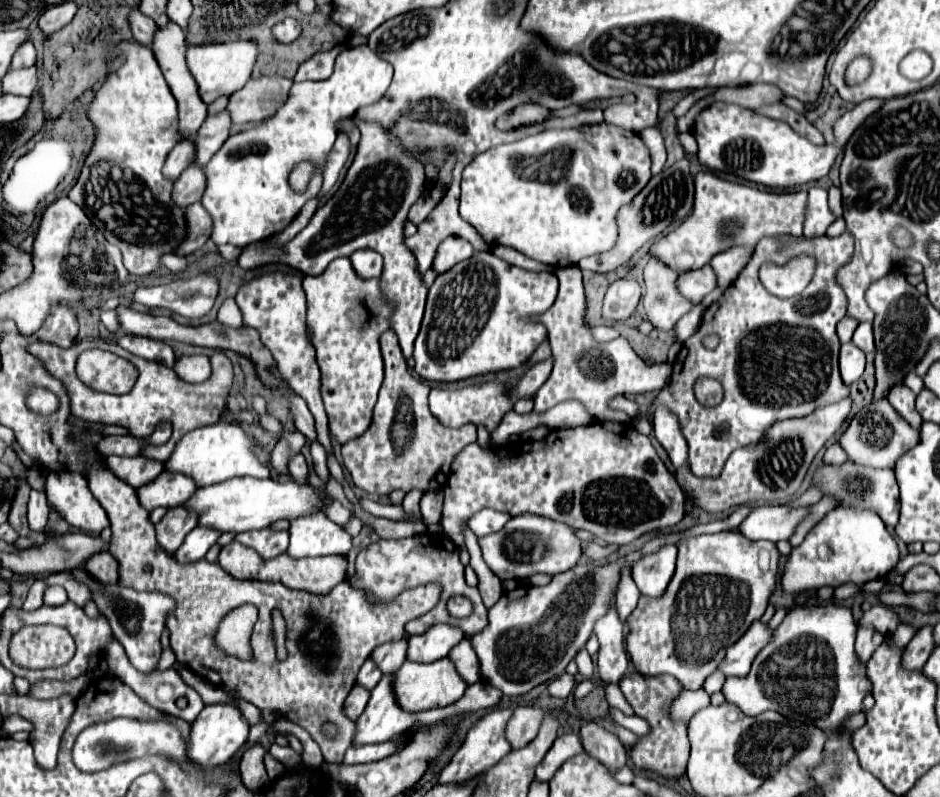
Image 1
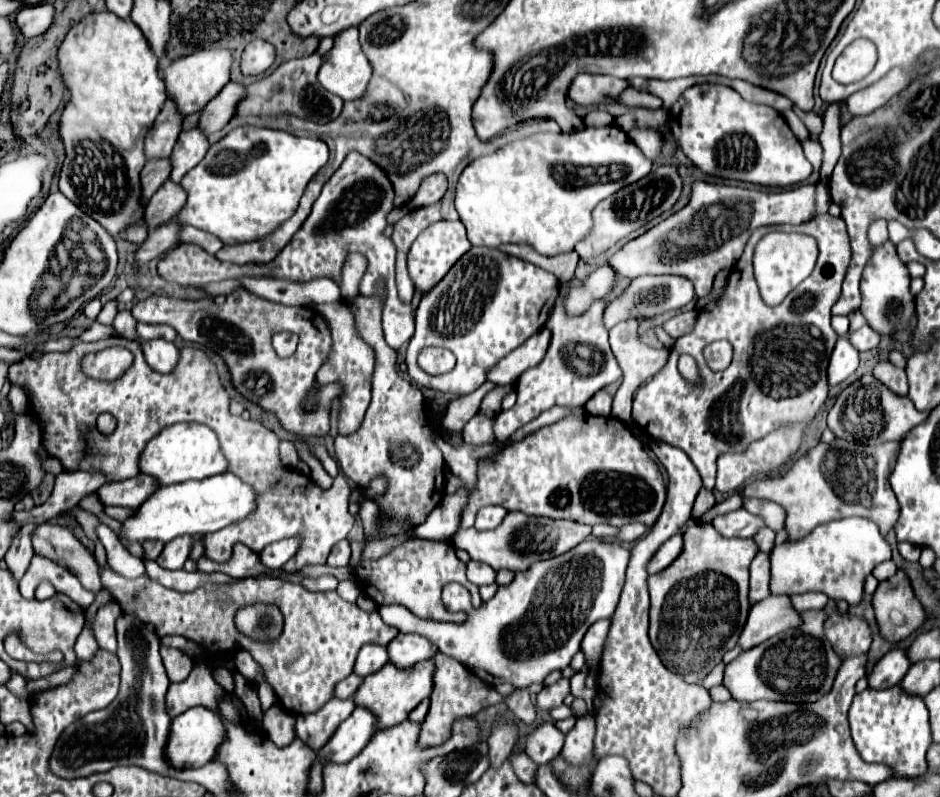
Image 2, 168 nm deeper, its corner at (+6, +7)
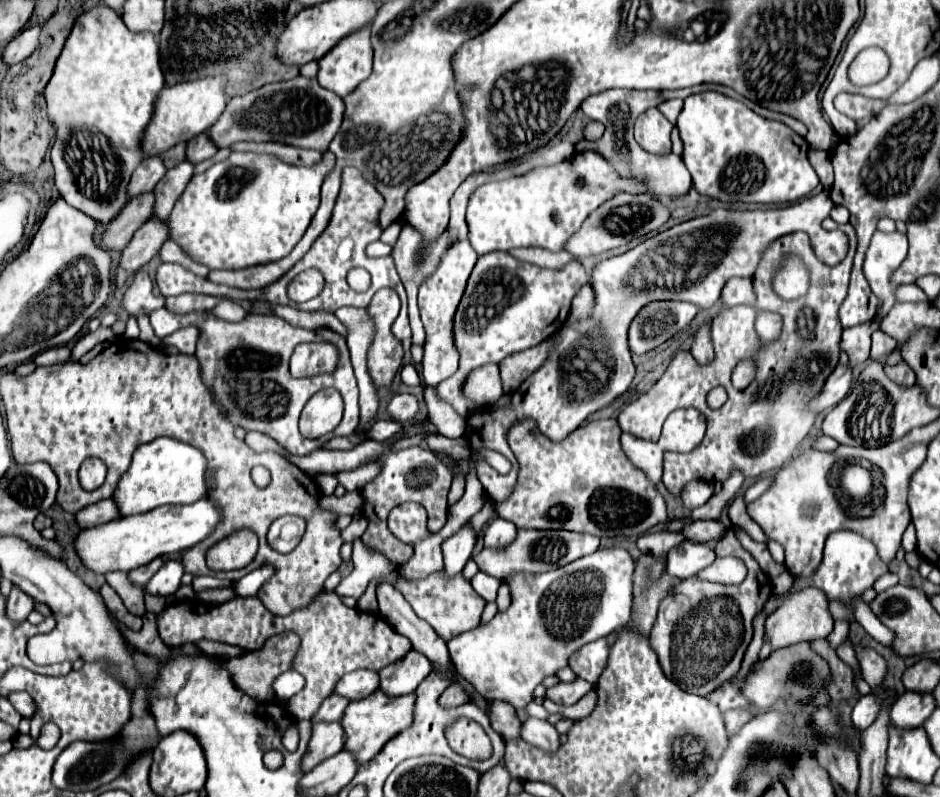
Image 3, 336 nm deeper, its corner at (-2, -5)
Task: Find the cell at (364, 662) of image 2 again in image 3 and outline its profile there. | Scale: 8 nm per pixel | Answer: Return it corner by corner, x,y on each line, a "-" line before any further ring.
358,669
358,671
352,671
352,673
344,675
336,683
334,693
342,695
342,697
348,697
350,701
356,701
356,699
368,697
372,691
378,689
378,685
380,685
380,679
378,679
376,671

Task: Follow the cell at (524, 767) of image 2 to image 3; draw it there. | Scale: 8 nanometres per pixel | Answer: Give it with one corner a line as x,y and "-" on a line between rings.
492,701
488,707
488,717
490,717
492,729
498,731
506,741
520,737
520,717
510,703

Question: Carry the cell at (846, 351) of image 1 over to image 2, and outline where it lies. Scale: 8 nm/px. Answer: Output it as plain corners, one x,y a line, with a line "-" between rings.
838,337
828,365
828,383
838,385
858,369
858,351
846,337

